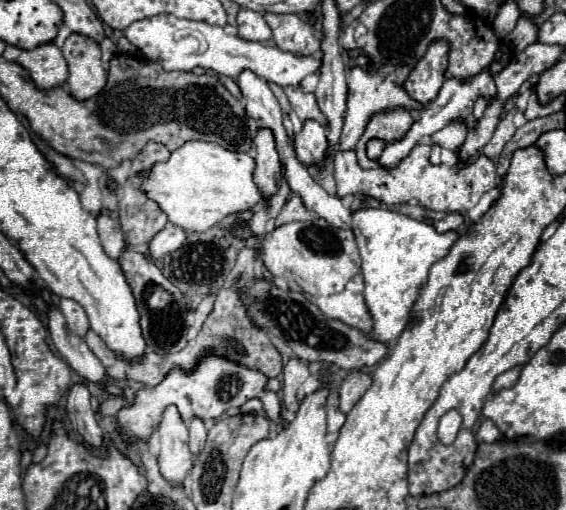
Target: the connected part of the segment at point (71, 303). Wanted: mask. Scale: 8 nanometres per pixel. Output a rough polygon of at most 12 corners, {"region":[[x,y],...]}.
{"region":[[61,298],[69,330],[83,338],[89,318],[75,300]]}

